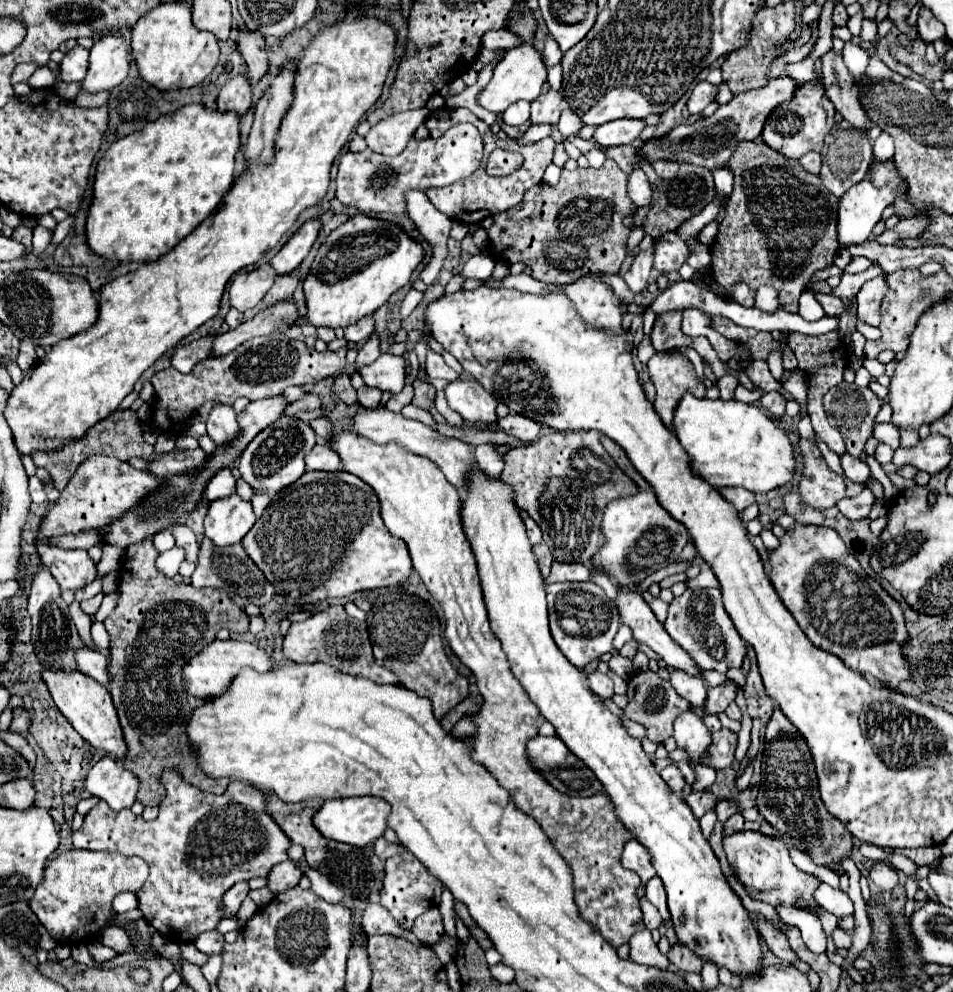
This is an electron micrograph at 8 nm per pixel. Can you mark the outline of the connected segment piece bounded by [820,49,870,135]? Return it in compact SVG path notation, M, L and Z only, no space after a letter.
M832 49L824 55L824 63L822 63L822 81L826 85L826 95L830 97L830 101L834 103L836 111L856 129L860 129L862 133L868 135L868 113L864 113L866 109L860 105L860 89L858 83L852 79L852 75L848 73L842 55L834 53Z

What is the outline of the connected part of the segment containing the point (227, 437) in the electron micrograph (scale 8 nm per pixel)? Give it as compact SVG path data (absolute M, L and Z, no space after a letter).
M216 405L210 411L206 427L208 427L210 439L218 447L222 447L230 441L236 441L240 437L240 427L238 427L238 421L236 421L236 413L230 405Z

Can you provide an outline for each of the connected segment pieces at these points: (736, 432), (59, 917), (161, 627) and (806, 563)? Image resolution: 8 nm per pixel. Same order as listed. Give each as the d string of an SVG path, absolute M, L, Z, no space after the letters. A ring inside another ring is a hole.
M684 393L674 409L672 431L690 455L690 471L716 487L738 513L756 501L754 493L786 485L796 465L786 431L758 407L734 399L698 399L692 393Z
M70 849L48 863L44 881L30 899L30 909L58 943L90 943L100 939L102 929L116 923L118 913L112 909L112 899L122 891L136 893L146 879L148 863L140 857Z
M150 539L126 549L126 561L118 579L118 605L104 621L110 635L110 683L106 689L112 695L130 749L130 757L124 765L140 779L138 801L142 805L160 805L166 795L162 785L162 773L166 769L176 769L186 783L206 793L222 793L228 787L228 779L212 781L206 777L188 753L184 725L192 709L204 703L204 699L184 693L180 685L180 665L208 641L214 641L216 631L222 627L234 633L248 631L248 615L232 603L224 589L196 589L186 583L174 583L170 577L156 571L156 557L158 551L152 547Z
M796 523L792 529L786 529L786 535L780 539L780 547L770 551L770 565L770 579L776 593L794 615L804 635L816 647L836 655L850 669L862 675L872 675L890 689L896 689L900 681L910 679L910 663L904 655L908 629L900 601L890 597L890 593L876 579L864 573L862 565L848 553L844 541L834 529Z

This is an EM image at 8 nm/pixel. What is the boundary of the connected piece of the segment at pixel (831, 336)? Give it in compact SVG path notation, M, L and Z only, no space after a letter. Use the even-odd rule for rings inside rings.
M838 331L818 335L818 337L804 337L800 333L792 333L788 345L790 345L790 349L794 351L794 355L798 359L798 369L804 371L808 375L808 381L810 381L810 387L808 387L808 415L810 415L810 421L812 421L812 427L814 427L816 435L828 445L830 451L834 451L836 455L844 455L846 453L844 441L842 441L838 429L830 427L828 417L826 417L824 407L822 407L822 397L830 387L834 387L842 381L842 371L848 363L848 349L838 339Z

